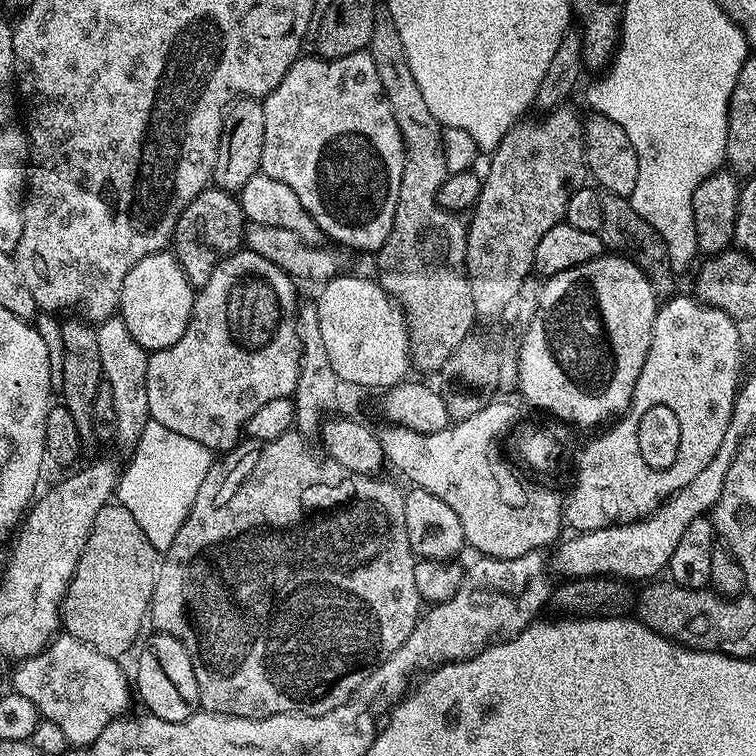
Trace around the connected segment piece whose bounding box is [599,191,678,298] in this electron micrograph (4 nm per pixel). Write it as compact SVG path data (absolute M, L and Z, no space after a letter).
M607 191L603 193L602 230L599 234L604 239L605 249L625 256L627 260L633 260L644 271L657 297L668 298L677 291L678 276L672 271L670 254L666 254L666 242L662 242L658 230L654 230L654 226L650 226L650 222L646 222L646 218L642 218L638 210L634 210L629 197Z

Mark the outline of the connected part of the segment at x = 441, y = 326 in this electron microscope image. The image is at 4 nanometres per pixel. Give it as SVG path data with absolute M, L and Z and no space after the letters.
M380 6L376 9L374 34L370 38L367 51L371 52L374 58L374 70L378 70L378 78L382 81L386 102L390 102L390 114L394 114L394 122L398 122L398 130L402 134L404 143L404 169L402 186L398 186L398 206L394 210L394 222L390 226L390 234L383 246L375 253L377 272L375 275L403 312L404 321L408 324L408 355L411 367L415 371L417 368L420 372L436 374L450 358L450 354L453 354L455 347L467 336L473 335L475 328L472 327L478 324L466 266L468 225L457 213L446 210L440 205L440 187L449 173L444 157L444 133L434 114L430 114L430 106L426 106L426 98L422 98L422 90L418 90L418 82L414 82L410 62L406 62L406 50L402 46L402 38L398 38L398 26L394 26L394 18L388 13L387 7Z

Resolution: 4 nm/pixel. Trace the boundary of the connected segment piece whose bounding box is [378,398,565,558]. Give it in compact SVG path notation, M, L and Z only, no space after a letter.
M496 398L476 414L471 414L465 420L449 423L448 427L437 432L419 432L395 426L384 426L378 432L387 463L392 463L409 480L409 485L430 490L434 498L442 498L442 502L446 502L446 506L450 506L450 510L458 514L465 541L471 547L473 544L480 551L477 553L481 557L518 558L522 554L547 549L547 544L555 545L561 539L560 528L565 527L564 501L549 492L534 490L527 483L523 484L504 465L500 444L502 448L502 441L511 433L517 420L515 406Z

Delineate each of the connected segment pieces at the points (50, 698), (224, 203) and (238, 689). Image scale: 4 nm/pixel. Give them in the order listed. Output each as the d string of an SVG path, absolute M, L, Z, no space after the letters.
M60 634L47 648L13 667L10 688L22 698L30 698L43 719L55 722L69 745L91 746L106 726L129 711L128 703L134 700L129 673L120 669L120 663L117 657L102 654L78 638Z
M215 186L203 188L194 202L182 210L174 226L170 251L182 266L193 289L199 290L206 286L206 282L210 282L210 274L214 274L214 266L218 266L218 262L244 244L245 227L244 211L239 199L233 193Z
M293 430L282 434L282 438L248 438L223 453L210 466L206 478L202 478L198 498L194 498L194 506L190 506L190 514L178 530L178 538L174 538L167 552L163 553L152 595L150 624L156 632L170 634L186 646L194 666L194 678L198 678L200 707L205 712L242 718L266 718L295 712L321 716L332 712L355 696L358 686L366 682L368 675L378 670L378 666L382 666L382 662L386 662L390 654L394 654L394 650L410 638L422 615L422 601L418 585L414 582L414 566L418 557L412 549L410 534L406 534L405 489L383 480L383 475L356 474L354 470L346 470L346 466L338 466L338 462L333 460L325 459L324 465L320 465L319 458L307 443L311 444L299 431Z

